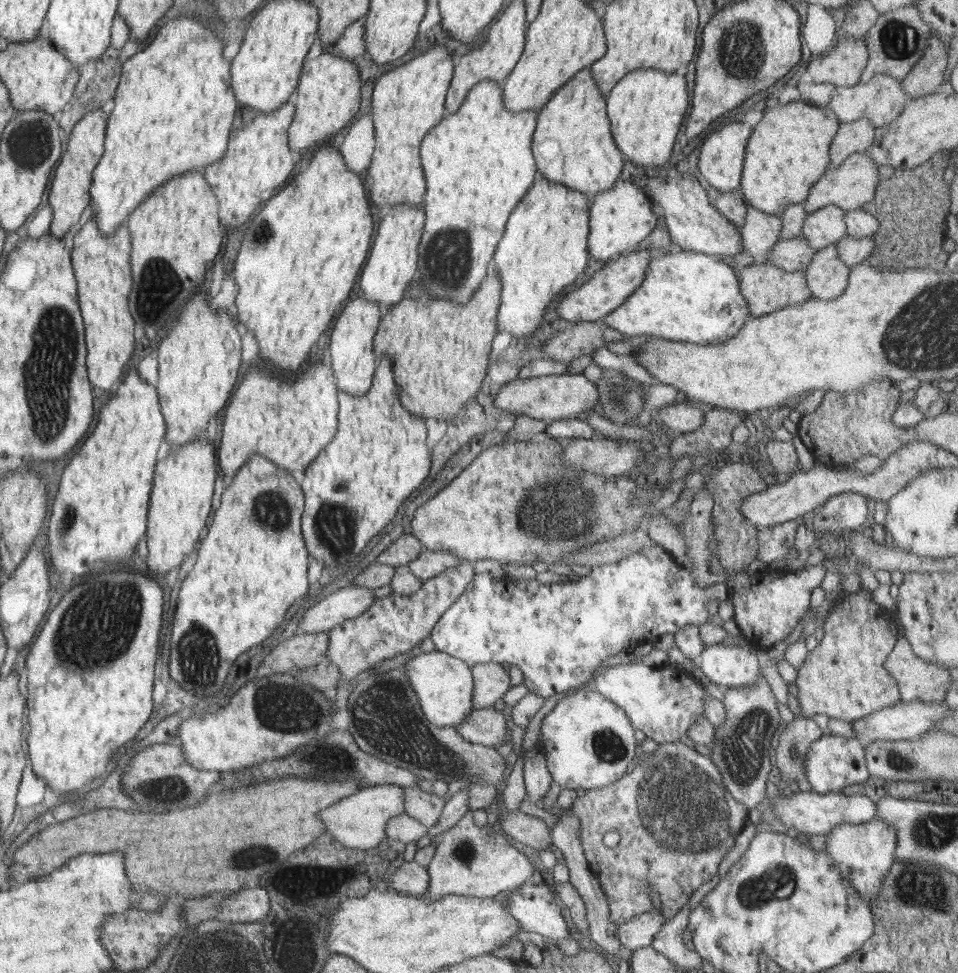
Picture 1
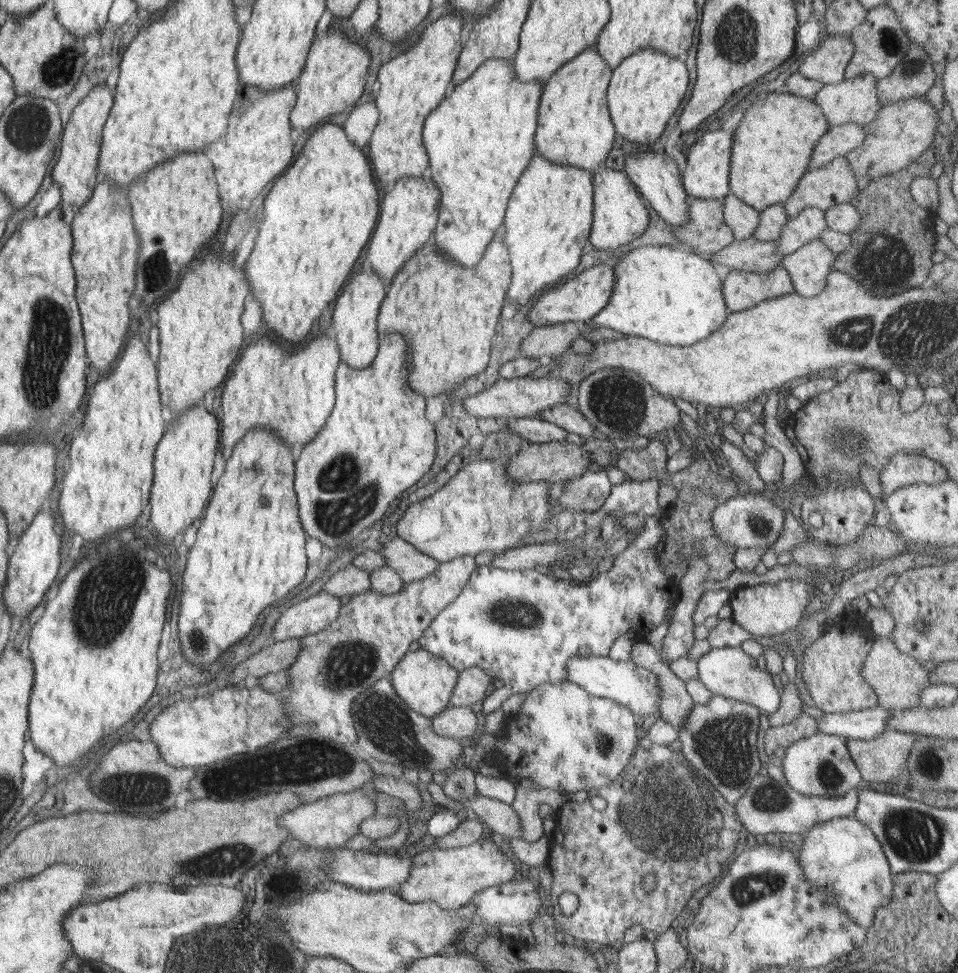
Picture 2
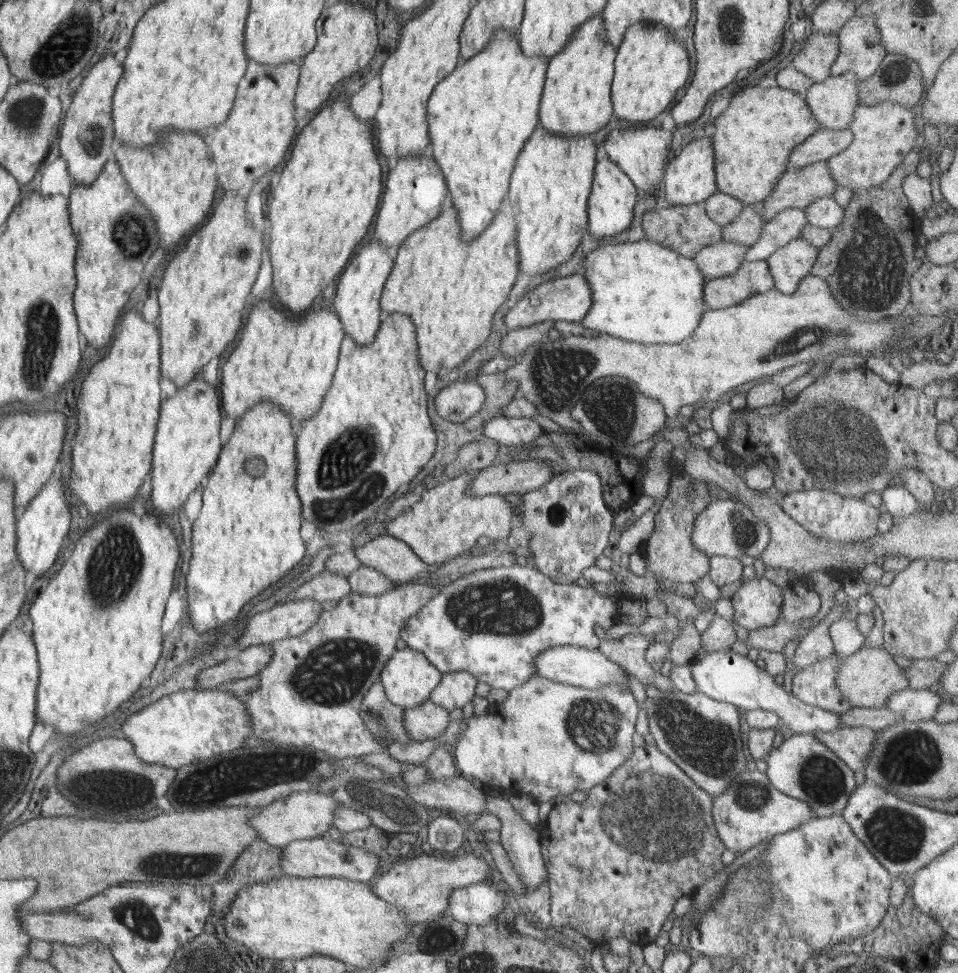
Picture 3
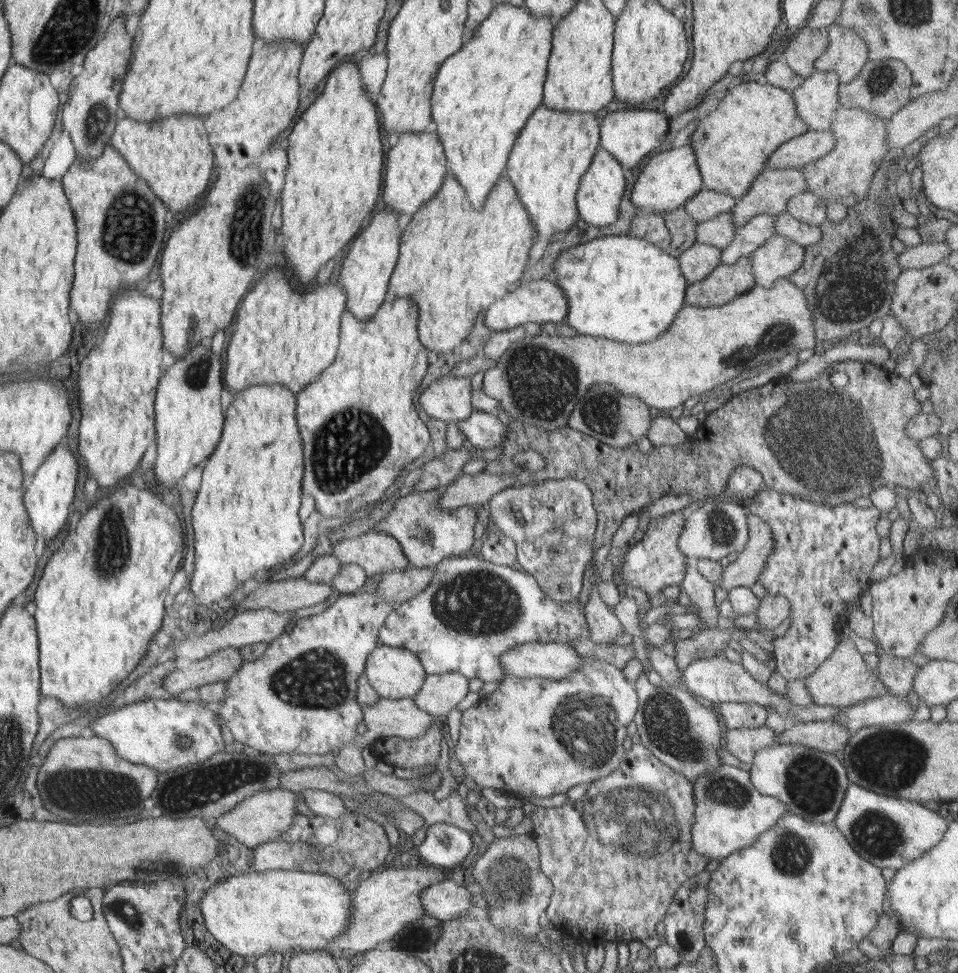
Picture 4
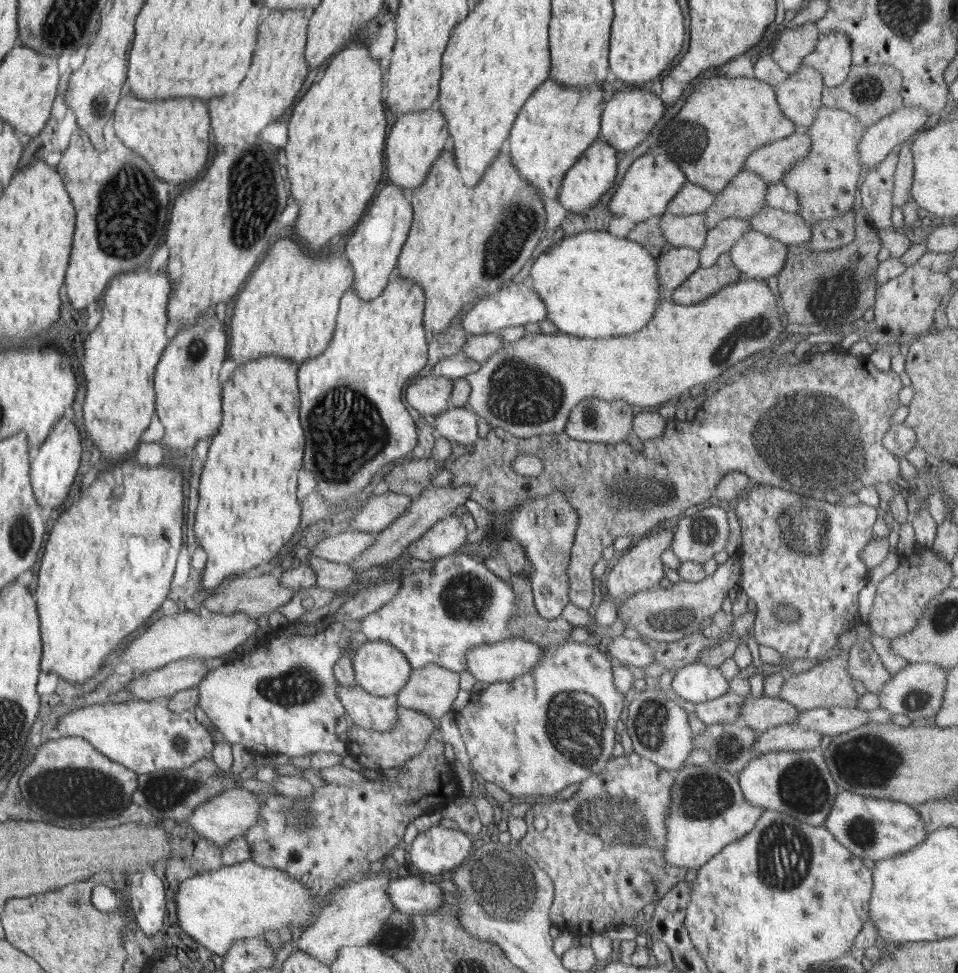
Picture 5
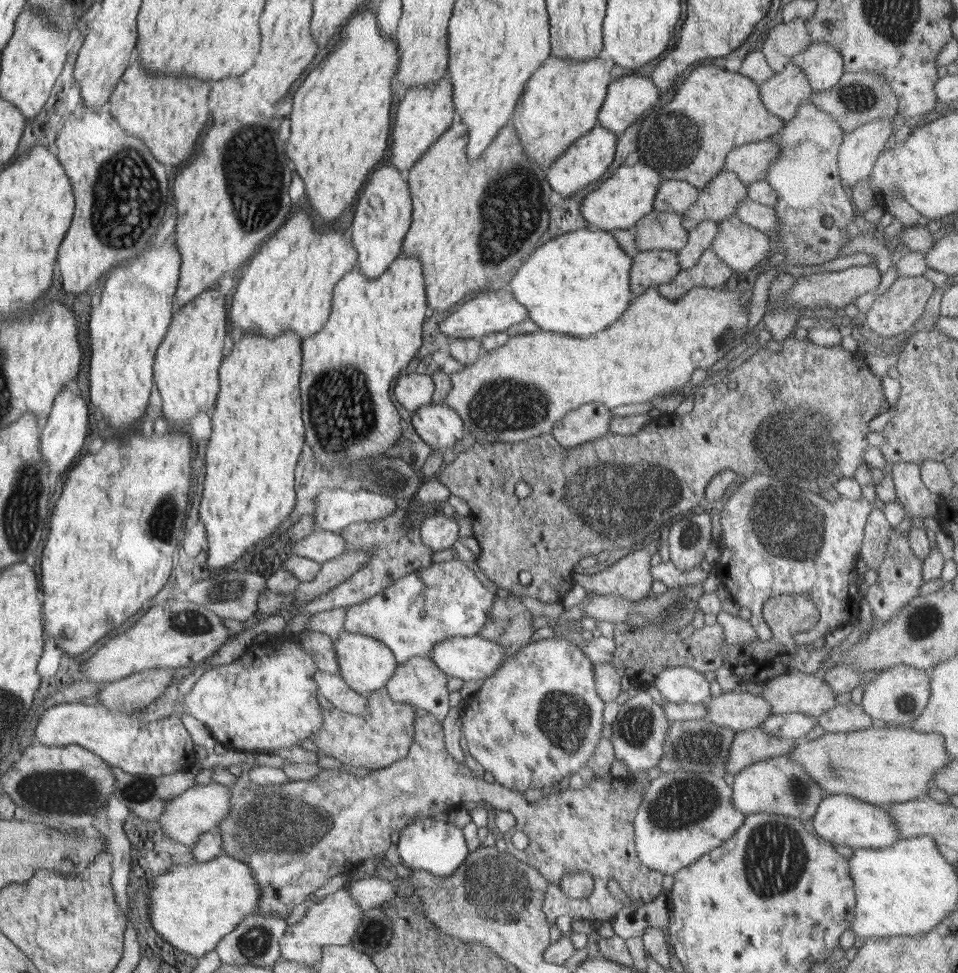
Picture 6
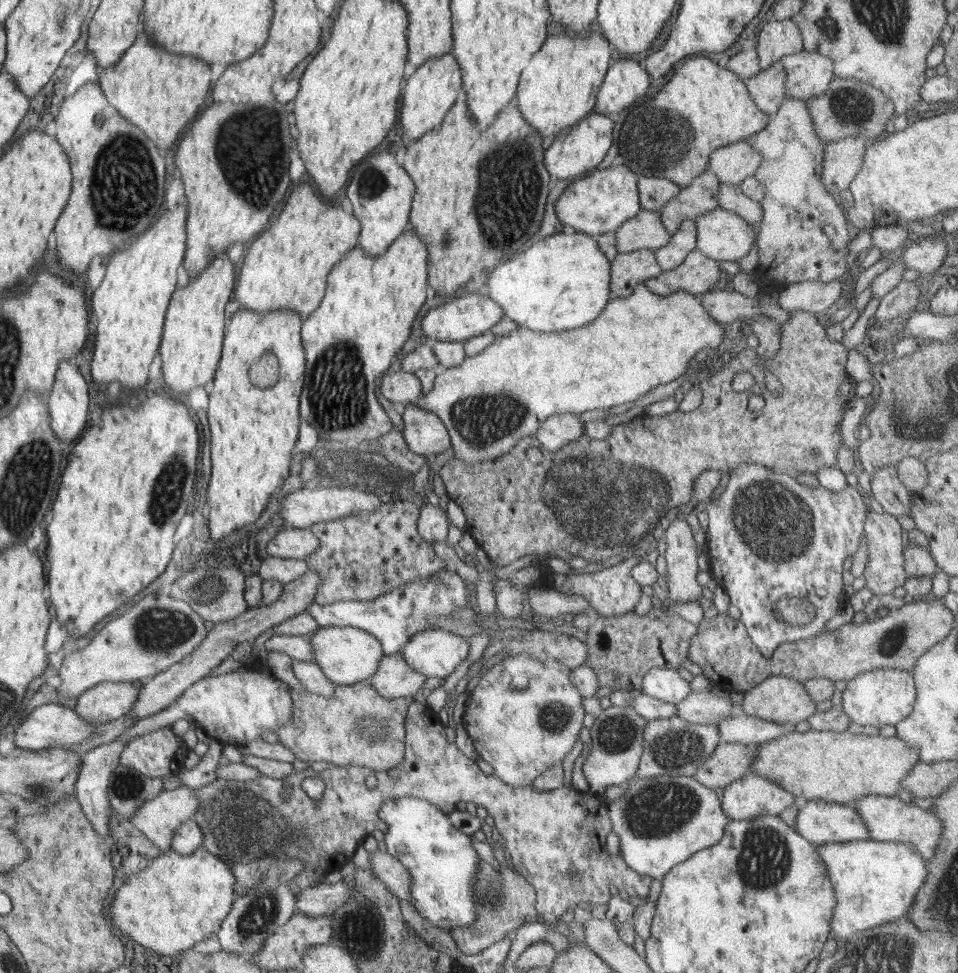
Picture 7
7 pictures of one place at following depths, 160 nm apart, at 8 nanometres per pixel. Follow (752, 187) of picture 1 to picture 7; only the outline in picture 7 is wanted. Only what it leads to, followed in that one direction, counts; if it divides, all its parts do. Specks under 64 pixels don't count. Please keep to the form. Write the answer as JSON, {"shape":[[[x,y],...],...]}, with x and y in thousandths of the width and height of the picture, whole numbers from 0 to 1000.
{"shape":[[[723,59],[720,61],[717,61],[708,72],[706,72],[706,76],[701,78],[701,82],[689,92],[689,97],[683,98],[683,101],[681,103],[674,103],[674,107],[670,107],[670,105],[666,105],[666,111],[662,109],[662,111],[658,111],[658,115],[648,115],[648,117],[645,117],[645,123],[641,123],[643,121],[643,117],[640,119],[640,126],[641,126],[641,136],[642,136],[642,142],[649,150],[647,150],[647,160],[649,160],[649,170],[653,170],[654,172],[658,172],[666,181],[668,182],[693,182],[695,185],[700,185],[704,186],[705,188],[709,189],[711,192],[716,192],[719,190],[720,186],[724,185],[728,181],[731,181],[733,178],[735,178],[737,175],[740,173],[740,166],[741,166],[741,161],[743,156],[746,154],[749,154],[749,152],[754,152],[755,150],[760,150],[761,148],[764,148],[766,146],[772,146],[780,144],[783,140],[786,138],[789,138],[790,136],[793,136],[797,132],[800,132],[800,128],[803,126],[803,116],[799,116],[796,113],[793,113],[790,109],[789,106],[786,104],[786,101],[783,99],[783,96],[781,95],[780,88],[777,87],[777,84],[772,82],[772,79],[770,79],[769,76],[766,76],[763,72],[758,71],[757,69],[753,69],[739,59]]]}

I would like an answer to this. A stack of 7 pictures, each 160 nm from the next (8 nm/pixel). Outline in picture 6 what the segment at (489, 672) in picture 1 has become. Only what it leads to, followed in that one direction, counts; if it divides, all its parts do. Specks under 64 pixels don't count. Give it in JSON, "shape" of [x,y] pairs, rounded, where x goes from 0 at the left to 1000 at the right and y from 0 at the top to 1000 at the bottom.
{"shape":[[[434,674],[427,680],[415,681],[410,697],[404,701],[403,709],[408,715],[407,719],[432,726],[433,730],[451,735],[457,743],[462,744],[468,735],[468,697],[451,677]]]}

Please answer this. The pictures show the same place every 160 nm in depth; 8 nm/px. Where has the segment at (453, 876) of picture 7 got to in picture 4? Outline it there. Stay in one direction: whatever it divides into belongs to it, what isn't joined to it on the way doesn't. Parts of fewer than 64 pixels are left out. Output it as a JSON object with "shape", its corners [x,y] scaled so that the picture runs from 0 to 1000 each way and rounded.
{"shape":[[[454,846],[446,851],[443,865],[436,869],[438,882],[453,891],[476,893],[493,874],[493,859],[489,854],[469,846]]]}

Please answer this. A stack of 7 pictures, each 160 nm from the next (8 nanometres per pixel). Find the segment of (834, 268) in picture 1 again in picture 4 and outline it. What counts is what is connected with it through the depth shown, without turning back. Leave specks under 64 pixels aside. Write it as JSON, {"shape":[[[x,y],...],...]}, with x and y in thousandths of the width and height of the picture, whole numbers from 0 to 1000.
{"shape":[[[808,242],[783,264],[788,292],[804,296],[812,287],[825,286],[837,274],[839,256],[820,243]]]}

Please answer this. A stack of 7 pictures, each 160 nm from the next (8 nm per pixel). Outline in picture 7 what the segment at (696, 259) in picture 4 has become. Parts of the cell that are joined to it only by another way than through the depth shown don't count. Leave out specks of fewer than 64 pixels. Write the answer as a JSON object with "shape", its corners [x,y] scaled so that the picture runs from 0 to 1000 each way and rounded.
{"shape":[[[671,256],[662,260],[647,260],[637,269],[637,305],[654,306],[662,301],[662,294],[672,291],[676,286],[691,284],[691,275],[687,272],[681,256]]]}

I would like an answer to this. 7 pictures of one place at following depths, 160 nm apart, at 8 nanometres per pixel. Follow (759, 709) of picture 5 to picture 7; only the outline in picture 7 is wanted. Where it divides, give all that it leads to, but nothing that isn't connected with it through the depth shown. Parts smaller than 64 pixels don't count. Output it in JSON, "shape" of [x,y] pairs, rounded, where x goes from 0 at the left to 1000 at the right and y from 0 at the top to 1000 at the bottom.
{"shape":[[[741,710],[721,711],[714,720],[703,724],[706,740],[712,743],[746,744],[754,739],[775,733],[772,726],[765,728],[762,715],[748,715]]]}

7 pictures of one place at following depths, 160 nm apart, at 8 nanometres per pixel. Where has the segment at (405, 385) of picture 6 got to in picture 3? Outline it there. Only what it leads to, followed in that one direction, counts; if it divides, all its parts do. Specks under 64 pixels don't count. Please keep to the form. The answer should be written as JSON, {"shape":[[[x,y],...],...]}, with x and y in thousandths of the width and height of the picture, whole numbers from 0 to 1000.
{"shape":[[[482,387],[461,397],[454,409],[455,423],[470,434],[484,435],[503,421],[506,411],[499,392]]]}

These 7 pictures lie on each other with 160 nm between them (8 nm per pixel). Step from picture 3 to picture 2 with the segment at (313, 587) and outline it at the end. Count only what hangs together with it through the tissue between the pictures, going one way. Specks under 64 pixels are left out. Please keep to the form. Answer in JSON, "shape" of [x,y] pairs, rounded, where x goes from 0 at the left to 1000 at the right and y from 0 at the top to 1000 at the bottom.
{"shape":[[[370,580],[361,581],[344,593],[336,607],[352,614],[382,609],[387,604],[386,589]]]}

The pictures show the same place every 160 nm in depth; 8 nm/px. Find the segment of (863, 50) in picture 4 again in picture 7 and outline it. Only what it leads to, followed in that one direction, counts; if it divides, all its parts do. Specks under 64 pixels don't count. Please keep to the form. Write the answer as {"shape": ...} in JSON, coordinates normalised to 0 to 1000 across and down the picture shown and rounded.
{"shape":[[[837,51],[818,57],[815,65],[822,74],[822,101],[842,104],[862,95],[872,78],[870,62],[853,53]]]}

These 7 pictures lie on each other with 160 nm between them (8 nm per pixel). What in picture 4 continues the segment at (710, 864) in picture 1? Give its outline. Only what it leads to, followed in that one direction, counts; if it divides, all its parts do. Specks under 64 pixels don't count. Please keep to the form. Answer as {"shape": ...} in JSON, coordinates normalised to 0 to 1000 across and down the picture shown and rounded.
{"shape":[[[661,765],[643,792],[614,806],[614,815],[606,823],[593,822],[585,829],[562,829],[552,837],[565,893],[577,908],[575,926],[569,939],[584,959],[615,969],[682,964],[685,950],[692,946],[711,909],[736,895],[741,882],[722,874],[724,809],[712,795],[689,782],[670,765]]]}

